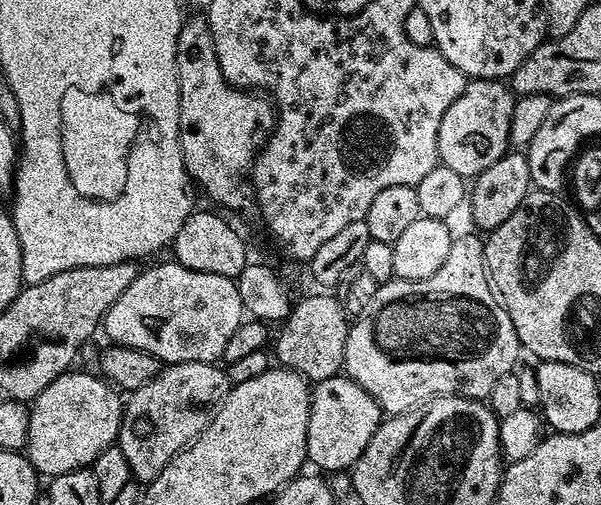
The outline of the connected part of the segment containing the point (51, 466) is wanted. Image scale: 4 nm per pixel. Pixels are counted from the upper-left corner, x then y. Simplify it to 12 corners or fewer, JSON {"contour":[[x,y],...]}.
{"contour":[[75,373],[30,403],[25,453],[43,476],[94,467],[124,407]]}

